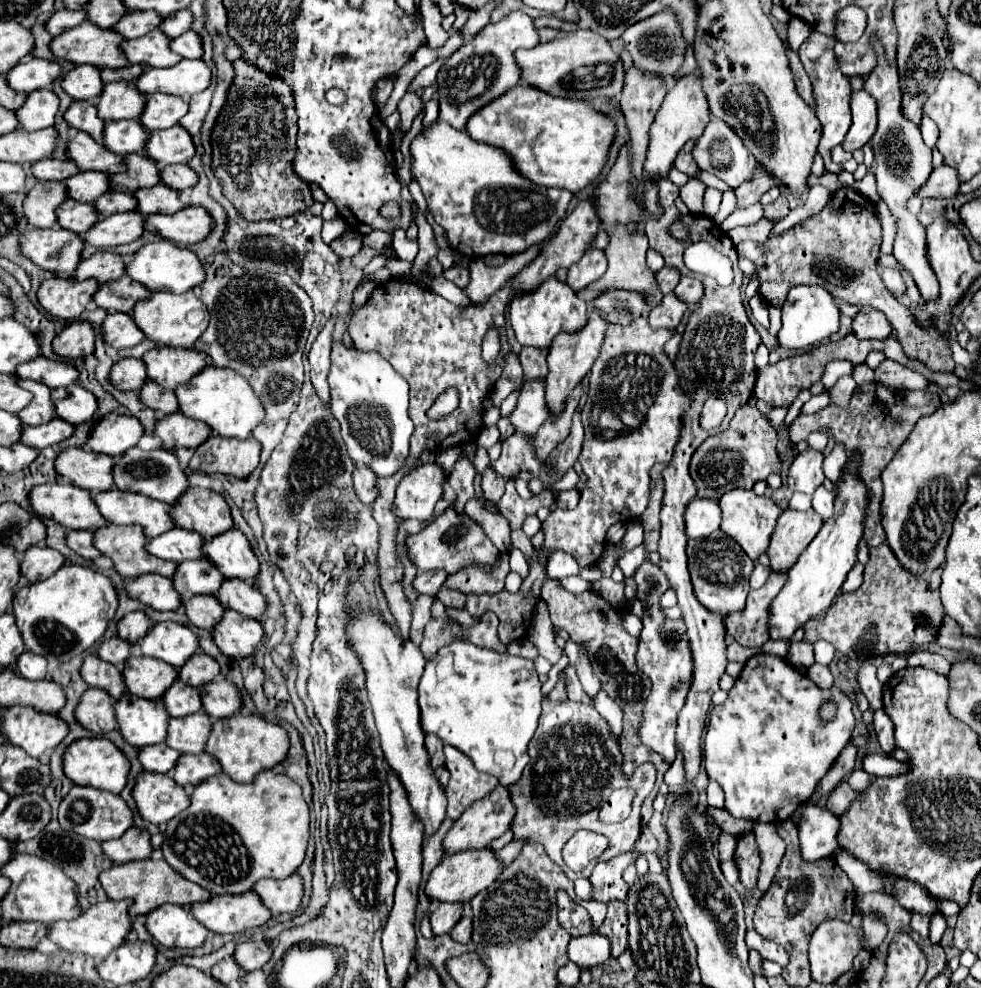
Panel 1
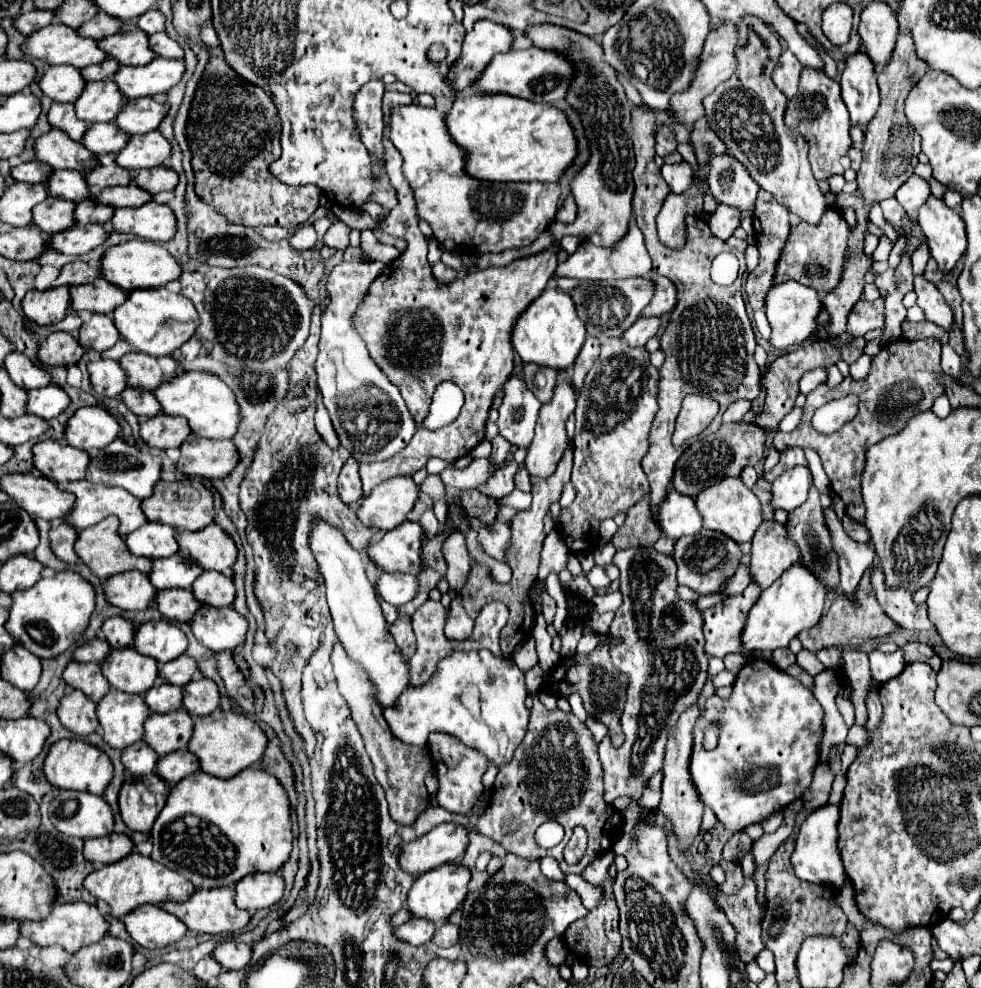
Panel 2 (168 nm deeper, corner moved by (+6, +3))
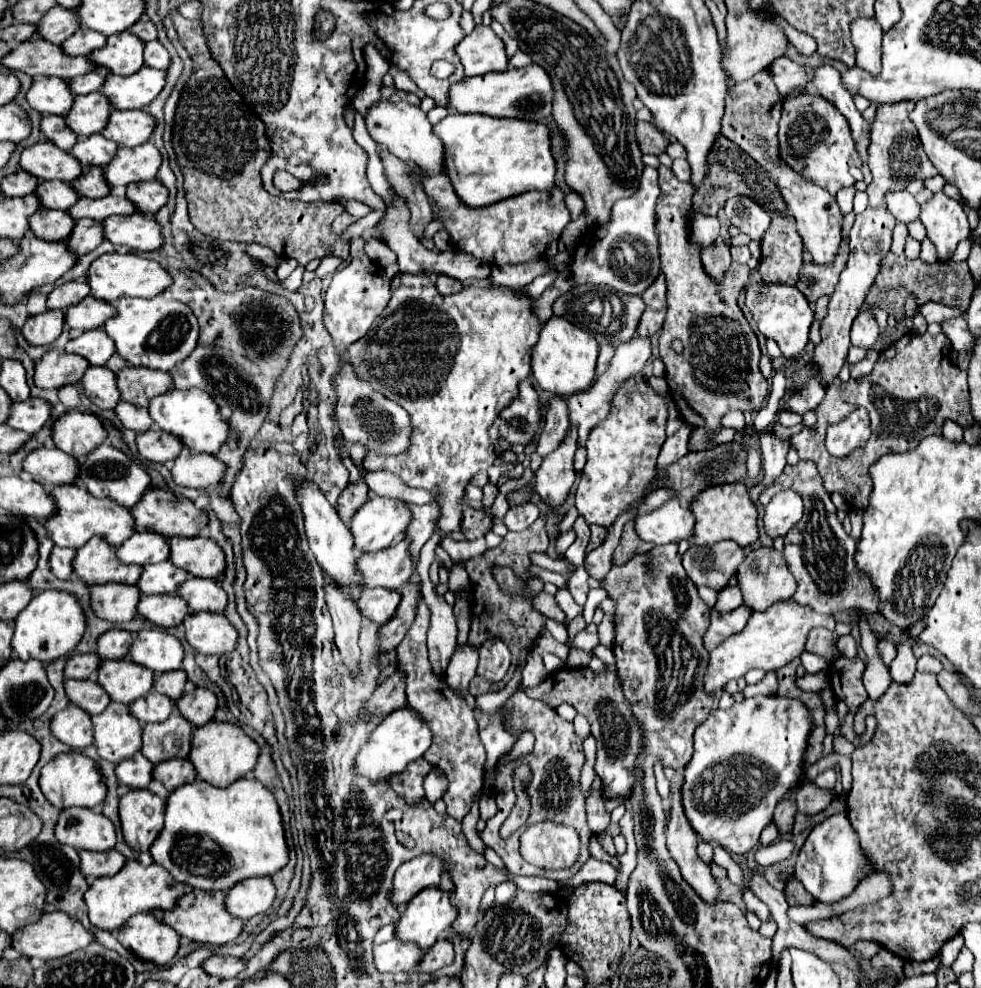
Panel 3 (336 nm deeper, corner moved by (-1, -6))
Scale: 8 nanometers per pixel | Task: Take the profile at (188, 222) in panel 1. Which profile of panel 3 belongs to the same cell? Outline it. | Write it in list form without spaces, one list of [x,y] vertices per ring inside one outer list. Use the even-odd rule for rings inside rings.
[[[134,212],[128,216],[110,216],[104,222],[104,238],[118,246],[128,246],[136,252],[150,252],[160,248],[162,234],[154,218]]]

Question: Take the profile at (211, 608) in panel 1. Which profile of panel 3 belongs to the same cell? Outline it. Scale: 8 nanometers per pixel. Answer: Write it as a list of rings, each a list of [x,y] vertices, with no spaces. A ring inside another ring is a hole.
[[[176,594],[140,596],[140,602],[136,608],[142,618],[150,620],[156,626],[164,626],[164,628],[174,628],[188,614],[186,602]]]

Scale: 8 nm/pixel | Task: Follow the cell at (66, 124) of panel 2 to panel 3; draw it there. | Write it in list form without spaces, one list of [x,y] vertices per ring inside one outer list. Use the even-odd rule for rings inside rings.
[[[42,116],[40,132],[46,136],[46,140],[54,142],[60,150],[66,152],[78,142],[78,136],[72,130],[68,130],[62,116]]]

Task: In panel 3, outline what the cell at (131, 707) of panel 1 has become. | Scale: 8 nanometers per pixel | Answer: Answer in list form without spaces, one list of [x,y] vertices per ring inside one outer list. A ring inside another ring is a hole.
[[[110,702],[102,714],[92,716],[92,724],[98,756],[112,764],[130,758],[142,746],[140,722],[124,704]]]

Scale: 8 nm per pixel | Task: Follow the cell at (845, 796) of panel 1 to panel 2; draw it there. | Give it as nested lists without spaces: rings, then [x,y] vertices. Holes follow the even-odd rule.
[[[819,763],[817,771],[813,775],[811,787],[803,793],[803,805],[807,809],[811,809],[811,811],[827,805],[829,793],[831,793],[831,783],[833,783],[833,773],[831,773],[829,765],[827,763]]]

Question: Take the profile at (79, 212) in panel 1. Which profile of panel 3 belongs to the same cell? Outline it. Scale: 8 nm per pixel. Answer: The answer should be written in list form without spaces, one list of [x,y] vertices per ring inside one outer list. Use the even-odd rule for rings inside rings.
[[[38,208],[30,216],[30,230],[34,232],[34,236],[42,240],[64,242],[68,240],[72,228],[74,228],[74,220],[70,218],[68,212],[62,212],[62,210]]]

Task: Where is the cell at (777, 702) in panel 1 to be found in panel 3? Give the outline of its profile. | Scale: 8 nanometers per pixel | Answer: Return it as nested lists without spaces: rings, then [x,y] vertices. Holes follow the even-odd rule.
[[[754,696],[740,704],[736,702],[730,710],[712,710],[710,718],[698,726],[694,734],[694,756],[684,768],[682,808],[690,826],[704,842],[718,844],[730,854],[746,854],[758,844],[760,832],[772,822],[774,806],[786,790],[800,784],[802,756],[814,726],[810,718],[802,702],[778,696]]]

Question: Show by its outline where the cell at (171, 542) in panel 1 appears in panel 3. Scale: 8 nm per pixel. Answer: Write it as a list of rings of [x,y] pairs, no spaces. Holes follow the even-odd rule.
[[[134,532],[122,546],[116,548],[118,560],[122,564],[154,564],[154,562],[164,562],[170,556],[170,546],[168,540],[160,534],[150,534],[150,532]]]

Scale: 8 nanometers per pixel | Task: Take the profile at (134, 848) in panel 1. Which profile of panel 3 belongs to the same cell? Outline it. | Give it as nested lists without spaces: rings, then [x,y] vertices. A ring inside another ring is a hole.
[[[80,850],[78,852],[78,856],[80,856],[80,872],[88,878],[98,878],[98,876],[112,876],[112,874],[116,874],[122,866],[124,866],[124,862],[126,862],[126,858],[120,854],[120,852],[116,852],[116,850],[110,850],[110,852],[102,852],[102,854],[98,854],[98,852],[88,852],[88,850]]]

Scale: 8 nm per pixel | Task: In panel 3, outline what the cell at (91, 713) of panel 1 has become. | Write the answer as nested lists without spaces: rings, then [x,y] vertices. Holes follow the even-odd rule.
[[[70,704],[52,718],[52,734],[70,748],[86,748],[92,744],[90,716],[78,706]]]

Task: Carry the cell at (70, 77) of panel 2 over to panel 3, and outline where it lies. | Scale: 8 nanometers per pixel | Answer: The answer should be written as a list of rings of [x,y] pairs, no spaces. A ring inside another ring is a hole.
[[[34,78],[26,100],[30,108],[40,112],[42,116],[46,114],[56,114],[56,116],[66,116],[74,96],[70,94],[70,88],[64,80],[60,78]]]

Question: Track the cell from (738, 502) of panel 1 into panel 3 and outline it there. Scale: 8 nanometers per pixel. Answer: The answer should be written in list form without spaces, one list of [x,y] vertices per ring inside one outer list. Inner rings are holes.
[[[744,482],[708,486],[690,502],[690,510],[696,518],[694,538],[692,538],[696,546],[712,546],[720,540],[734,540],[742,548],[746,548],[758,538],[758,524],[756,524],[758,512],[748,498],[748,488]]]

